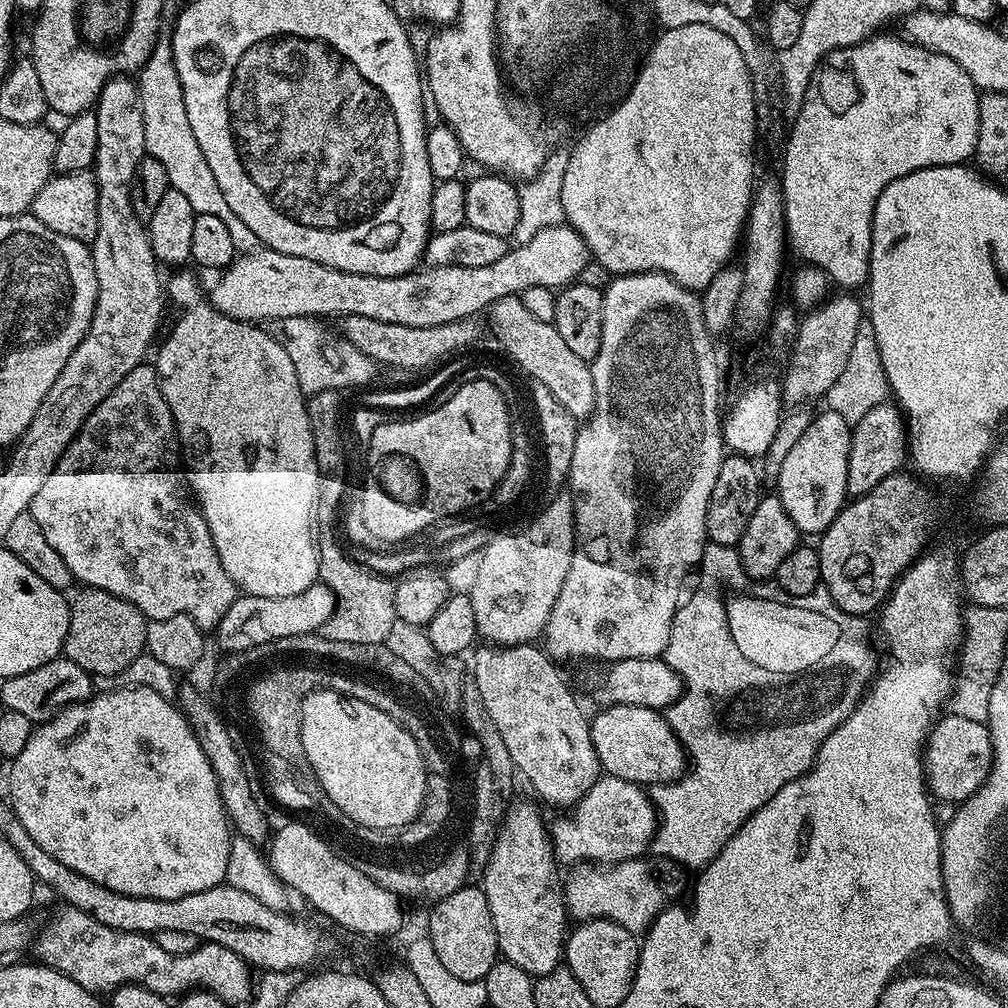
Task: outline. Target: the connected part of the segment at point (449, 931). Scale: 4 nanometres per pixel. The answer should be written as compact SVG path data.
M480 886L459 888L454 890L454 894L435 901L431 908L426 937L433 944L439 961L456 978L483 981L484 976L490 974L490 966L496 964L499 953L498 938L484 889Z

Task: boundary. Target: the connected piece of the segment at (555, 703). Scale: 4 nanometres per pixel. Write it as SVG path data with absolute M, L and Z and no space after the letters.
M535 643L480 647L475 649L476 657L471 657L470 660L471 679L476 680L483 705L486 706L487 713L498 726L499 733L510 750L515 771L521 777L524 775L532 783L533 790L548 803L575 806L588 793L590 786L594 786L594 782L600 779L602 769L598 754L594 750L589 717L584 717L571 686L556 669L559 668L557 661Z

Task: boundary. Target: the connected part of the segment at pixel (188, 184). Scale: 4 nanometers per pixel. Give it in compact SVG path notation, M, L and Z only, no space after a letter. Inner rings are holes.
M167 11L164 16L165 20L161 21L159 26L159 34L157 36L154 50L151 51L150 58L143 65L136 76L137 88L141 96L141 104L143 106L143 134L145 153L149 156L157 158L162 162L162 166L166 169L169 185L178 190L180 194L185 195L190 201L190 206L195 210L197 215L213 214L213 216L221 219L229 228L230 238L232 238L234 248L238 254L253 252L259 247L259 240L253 230L247 228L238 218L238 214L234 213L226 203L226 198L222 195L222 190L215 181L214 174L207 165L206 158L203 157L202 150L199 149L198 140L194 138L194 130L190 127L189 119L186 115L186 106L182 100L181 80L178 78L177 68L174 66L173 58L173 26L176 20L175 11Z

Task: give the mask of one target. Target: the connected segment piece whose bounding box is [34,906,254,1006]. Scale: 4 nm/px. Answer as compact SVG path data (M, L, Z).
M64 906L61 909L41 932L39 929L34 940L35 959L48 968L66 974L66 978L78 982L78 986L86 990L111 994L123 984L141 984L146 990L154 990L154 994L165 998L203 990L214 993L228 1006L243 1005L254 991L250 965L234 954L234 950L226 950L226 946L204 942L190 954L166 954L166 950L162 950L151 935L119 932L110 926L102 926L102 922L77 908Z

